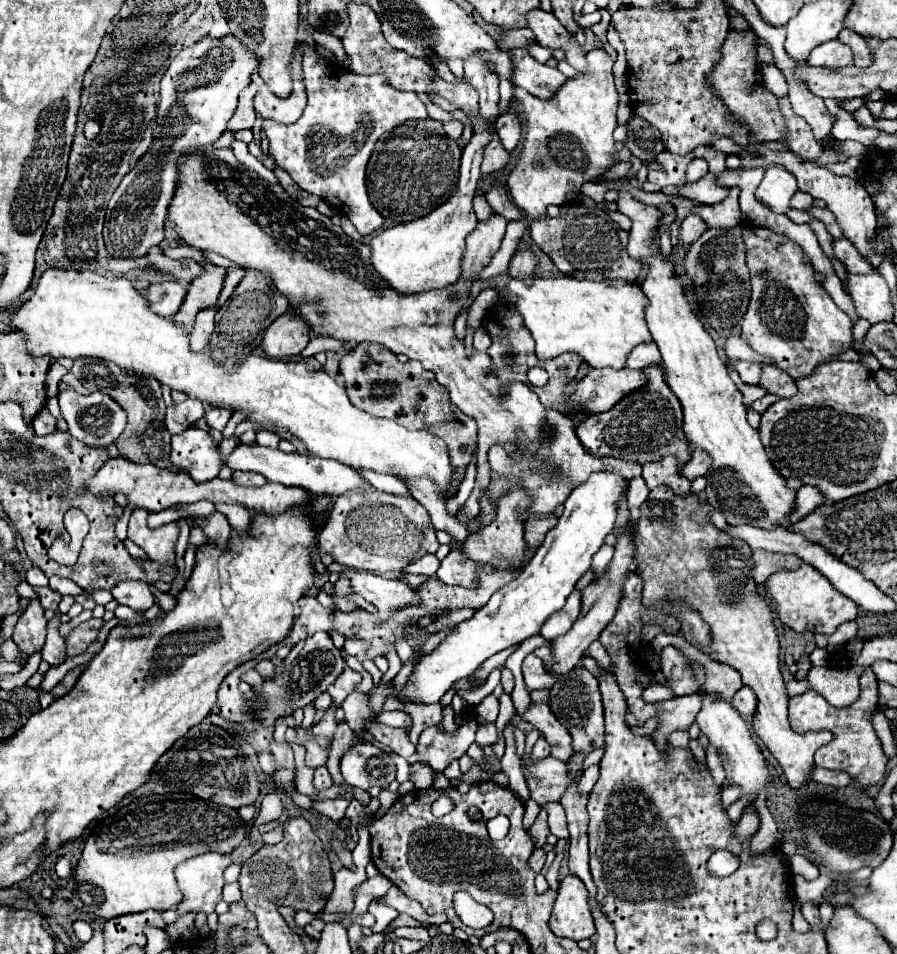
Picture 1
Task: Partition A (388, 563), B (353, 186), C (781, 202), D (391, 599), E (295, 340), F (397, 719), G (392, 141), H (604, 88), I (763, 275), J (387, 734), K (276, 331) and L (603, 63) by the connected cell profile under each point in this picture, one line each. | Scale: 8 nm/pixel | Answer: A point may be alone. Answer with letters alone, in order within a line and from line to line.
A
B
C
D
E K
F
G
H L
I
J

